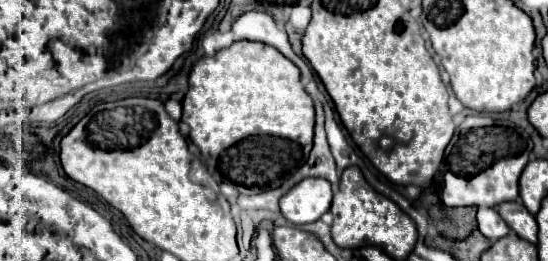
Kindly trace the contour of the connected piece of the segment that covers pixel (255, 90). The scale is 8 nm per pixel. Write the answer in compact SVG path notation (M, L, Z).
M235 41L231 47L217 51L213 57L203 57L193 65L189 91L183 97L181 121L189 125L189 139L199 147L209 171L219 173L241 187L239 193L247 195L279 187L307 161L313 147L315 109L299 81L299 69L277 49L257 41Z

